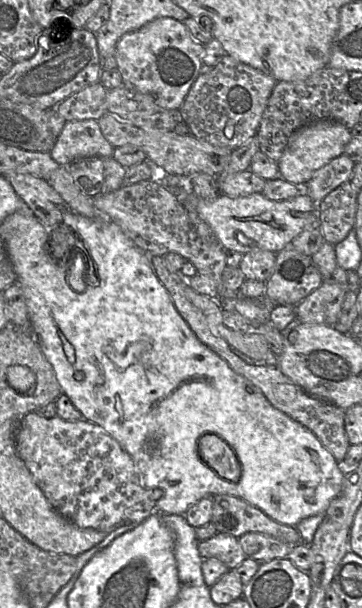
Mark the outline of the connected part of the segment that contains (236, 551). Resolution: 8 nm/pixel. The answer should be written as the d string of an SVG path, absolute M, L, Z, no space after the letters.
M216 533L213 537L200 541L198 544L200 556L217 558L230 570L236 569L246 558L238 538L225 533Z

